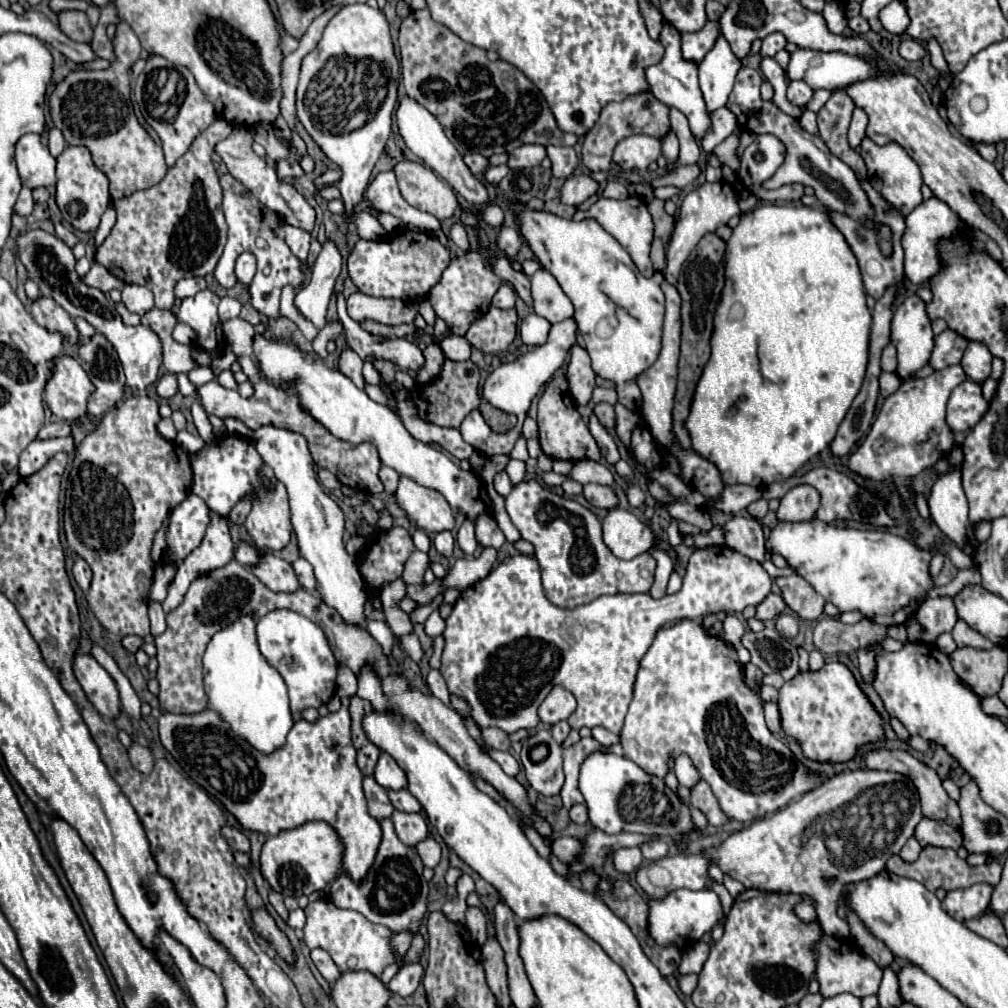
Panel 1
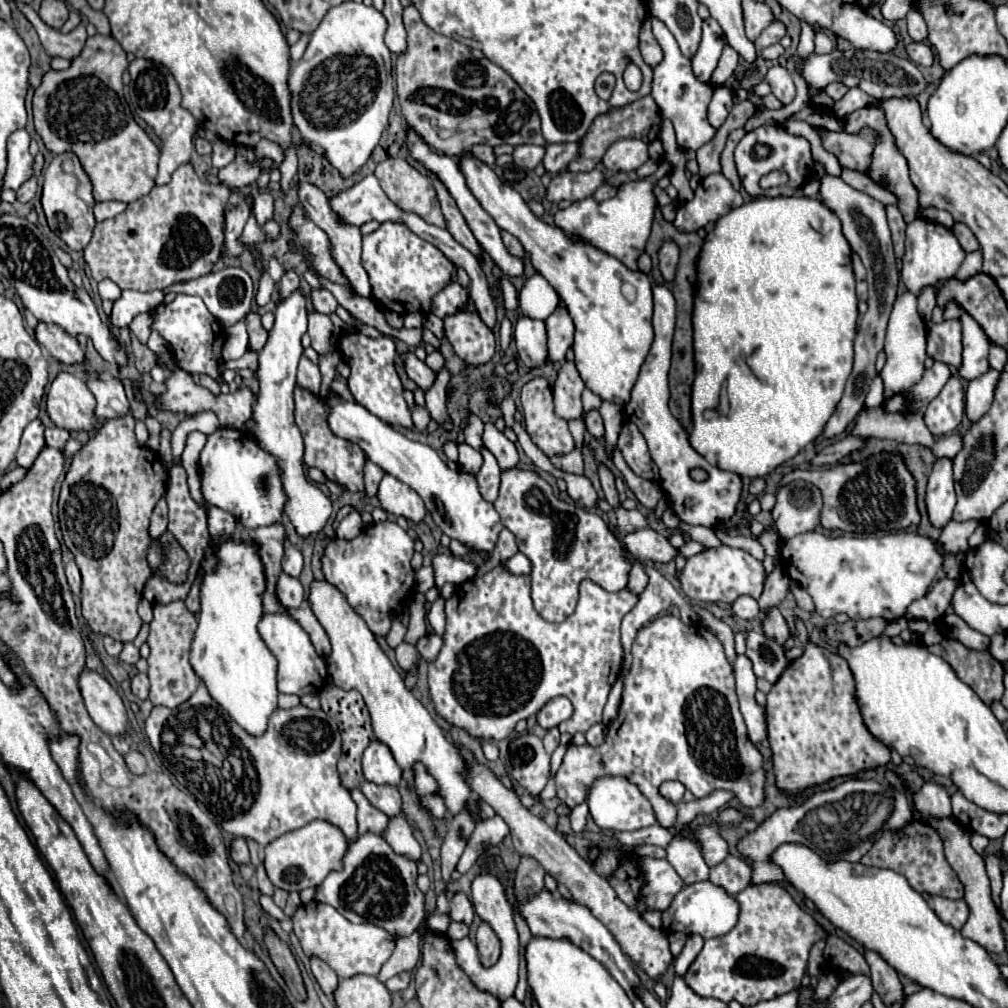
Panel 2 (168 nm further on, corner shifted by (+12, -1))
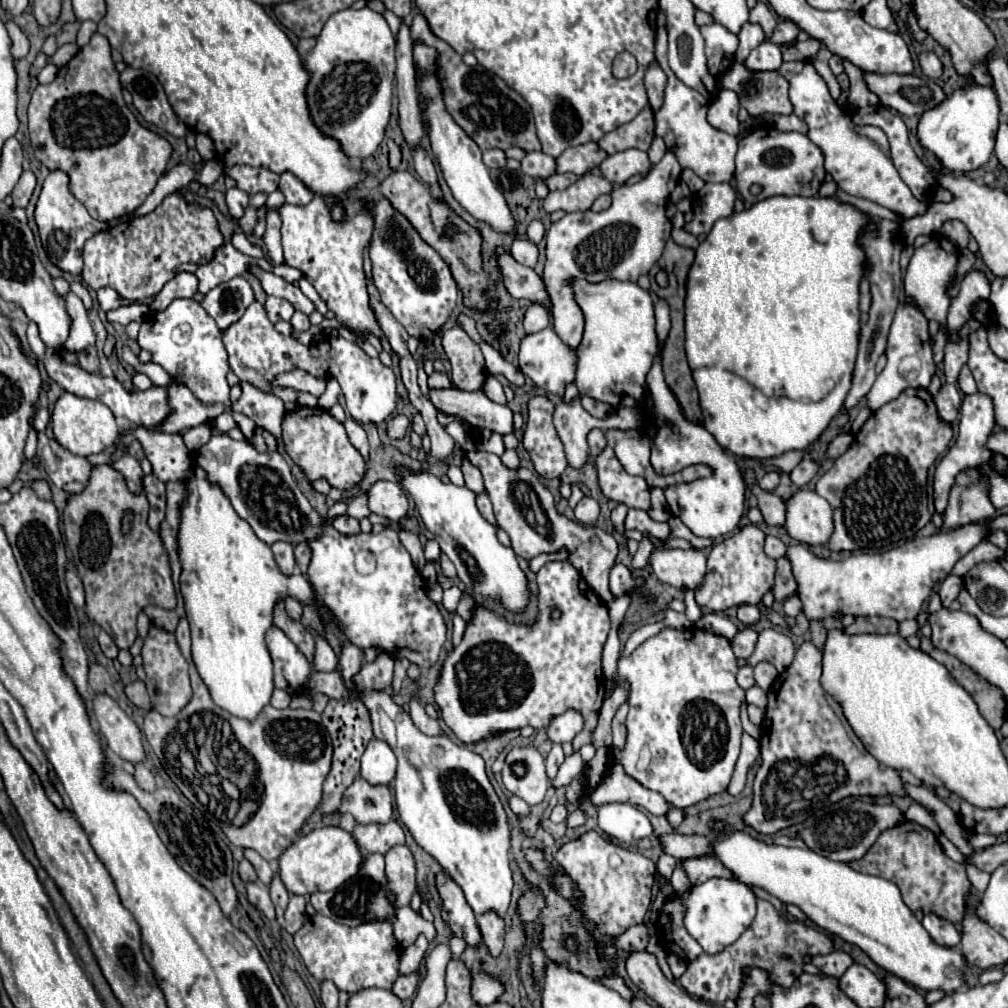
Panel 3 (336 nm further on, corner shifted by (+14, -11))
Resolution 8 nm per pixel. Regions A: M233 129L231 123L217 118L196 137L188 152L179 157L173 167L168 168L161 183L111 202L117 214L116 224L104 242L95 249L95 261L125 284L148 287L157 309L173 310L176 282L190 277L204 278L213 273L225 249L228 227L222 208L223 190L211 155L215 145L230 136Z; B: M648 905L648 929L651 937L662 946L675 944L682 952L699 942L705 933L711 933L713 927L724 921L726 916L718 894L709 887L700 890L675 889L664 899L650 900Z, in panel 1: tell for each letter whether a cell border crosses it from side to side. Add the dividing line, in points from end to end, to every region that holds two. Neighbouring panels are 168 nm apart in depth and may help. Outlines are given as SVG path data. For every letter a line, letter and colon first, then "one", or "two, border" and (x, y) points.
A: one
B: one

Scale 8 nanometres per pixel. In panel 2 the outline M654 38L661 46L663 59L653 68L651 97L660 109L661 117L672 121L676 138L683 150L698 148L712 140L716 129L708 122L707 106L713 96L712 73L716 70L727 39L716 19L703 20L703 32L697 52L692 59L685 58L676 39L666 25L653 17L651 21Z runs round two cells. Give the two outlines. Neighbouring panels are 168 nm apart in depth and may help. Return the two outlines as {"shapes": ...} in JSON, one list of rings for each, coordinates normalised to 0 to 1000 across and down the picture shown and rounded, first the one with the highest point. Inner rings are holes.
{"shapes":[[[[648,17],[646,28],[658,53],[658,59],[648,67],[646,96],[651,100],[656,116],[667,120],[675,147],[691,150],[704,141],[710,132],[710,128],[703,123],[701,116],[701,105],[707,95],[708,86],[699,84],[688,76],[685,59],[679,57],[667,32],[656,20]]],[[[710,19],[697,20],[697,32],[691,52],[685,59],[688,76],[699,84],[707,84],[706,72],[710,69],[721,39]]]]}

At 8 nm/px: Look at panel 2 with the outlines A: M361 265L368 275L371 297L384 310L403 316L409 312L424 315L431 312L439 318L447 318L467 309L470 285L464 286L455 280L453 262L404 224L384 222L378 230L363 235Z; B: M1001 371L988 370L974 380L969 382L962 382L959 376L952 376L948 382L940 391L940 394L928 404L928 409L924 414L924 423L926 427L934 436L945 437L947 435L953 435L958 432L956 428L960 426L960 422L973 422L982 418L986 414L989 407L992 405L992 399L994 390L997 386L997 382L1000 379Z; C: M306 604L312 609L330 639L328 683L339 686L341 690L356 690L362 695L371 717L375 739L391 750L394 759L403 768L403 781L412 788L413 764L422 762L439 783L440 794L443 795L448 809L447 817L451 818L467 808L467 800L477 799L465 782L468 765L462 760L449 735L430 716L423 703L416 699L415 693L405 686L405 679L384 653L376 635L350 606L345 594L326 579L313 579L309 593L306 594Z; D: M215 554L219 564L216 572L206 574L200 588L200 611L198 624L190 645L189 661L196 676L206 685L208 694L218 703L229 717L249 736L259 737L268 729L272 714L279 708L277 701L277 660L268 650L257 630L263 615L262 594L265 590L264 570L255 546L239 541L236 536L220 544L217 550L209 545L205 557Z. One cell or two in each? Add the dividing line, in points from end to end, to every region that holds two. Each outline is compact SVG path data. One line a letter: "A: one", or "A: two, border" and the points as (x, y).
A: two, border (454, 278), (431, 298), (428, 305), (430, 311)
B: two, border (965, 384), (964, 402), (965, 419)
C: one
D: one

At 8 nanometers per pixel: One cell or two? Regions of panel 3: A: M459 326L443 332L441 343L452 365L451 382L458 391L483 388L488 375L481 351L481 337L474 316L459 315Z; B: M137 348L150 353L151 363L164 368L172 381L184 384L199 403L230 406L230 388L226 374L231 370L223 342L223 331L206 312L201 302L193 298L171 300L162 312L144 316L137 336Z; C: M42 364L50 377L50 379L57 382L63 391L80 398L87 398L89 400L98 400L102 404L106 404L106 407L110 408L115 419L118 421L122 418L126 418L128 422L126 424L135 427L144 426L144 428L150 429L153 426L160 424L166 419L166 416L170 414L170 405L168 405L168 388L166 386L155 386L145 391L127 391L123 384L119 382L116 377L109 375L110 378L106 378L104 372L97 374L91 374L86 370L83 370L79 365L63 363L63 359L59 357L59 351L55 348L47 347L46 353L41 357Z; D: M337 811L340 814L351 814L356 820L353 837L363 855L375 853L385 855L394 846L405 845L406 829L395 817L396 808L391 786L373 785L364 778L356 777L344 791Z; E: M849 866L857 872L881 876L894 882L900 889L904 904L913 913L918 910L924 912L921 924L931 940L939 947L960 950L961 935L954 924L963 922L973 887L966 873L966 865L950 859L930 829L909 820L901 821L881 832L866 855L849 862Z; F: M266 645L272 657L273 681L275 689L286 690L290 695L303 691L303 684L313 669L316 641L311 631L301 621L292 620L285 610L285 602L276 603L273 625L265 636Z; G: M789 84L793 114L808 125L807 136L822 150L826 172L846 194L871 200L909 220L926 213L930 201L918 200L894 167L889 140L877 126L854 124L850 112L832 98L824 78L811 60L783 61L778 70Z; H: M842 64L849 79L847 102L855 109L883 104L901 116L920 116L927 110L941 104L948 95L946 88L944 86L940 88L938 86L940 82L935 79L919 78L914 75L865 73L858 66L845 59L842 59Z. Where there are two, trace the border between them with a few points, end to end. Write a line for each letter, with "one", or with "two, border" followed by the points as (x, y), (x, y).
A: two, border (459, 326), (469, 336), (480, 345)
B: one
C: one
D: two, border (394, 817), (384, 823), (358, 823), (356, 825)
E: two, border (925, 915), (932, 912), (953, 924)
F: two, border (272, 625), (275, 625), (312, 665)
G: one
H: two, border (865, 73), (865, 83), (877, 97), (879, 103)

